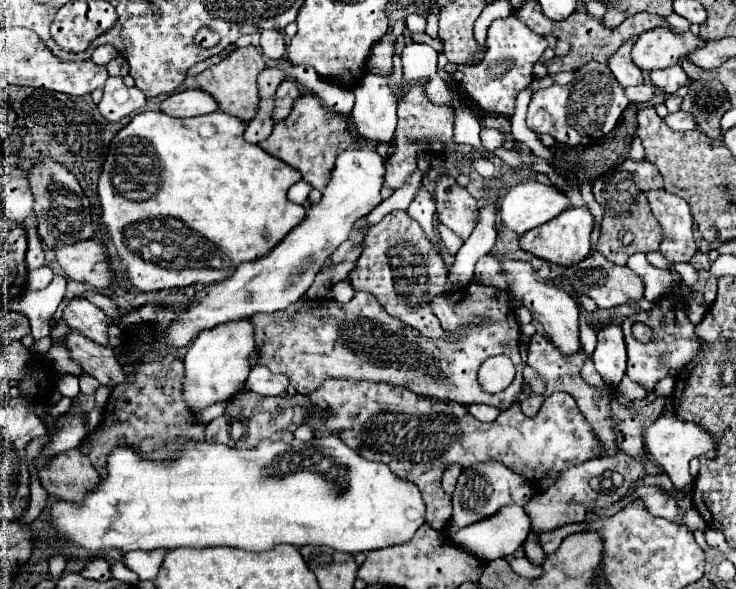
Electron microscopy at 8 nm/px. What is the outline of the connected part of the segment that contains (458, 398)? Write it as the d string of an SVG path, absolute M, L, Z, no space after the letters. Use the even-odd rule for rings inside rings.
M473 283L467 289L439 293L431 301L431 309L439 317L445 331L457 329L469 315L487 315L489 327L473 327L467 337L449 343L447 339L429 339L417 329L387 315L377 299L363 291L357 291L349 303L331 303L325 299L311 301L309 297L301 297L299 301L291 303L289 309L257 313L251 317L257 347L255 361L257 365L265 365L271 373L287 375L291 385L301 395L317 389L317 385L321 385L321 381L327 377L343 377L353 381L375 381L407 387L417 395L439 401L455 401L461 405L485 403L501 411L513 405L515 395L521 393L523 363L519 357L521 331L515 309L511 307L509 291ZM469 289L477 289L477 293ZM495 355L507 355L513 361L517 375L505 391L489 395L481 391L477 371L485 359Z

